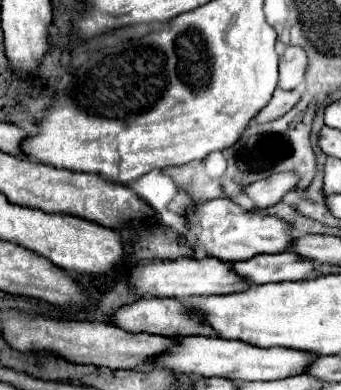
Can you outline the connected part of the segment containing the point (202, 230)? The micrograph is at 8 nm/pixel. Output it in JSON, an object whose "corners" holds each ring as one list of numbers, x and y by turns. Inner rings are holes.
{"corners":[[219,198,219,200,207,200,203,204,193,204,191,216,185,214,187,220,187,232,181,234,185,244,191,250,203,250,207,256,223,260,223,262,239,262,249,260,257,254,273,254,283,252,289,246,289,240,295,238,293,230,277,216,247,212,241,206,237,206,233,200],[195,218,199,224,195,224]]}

